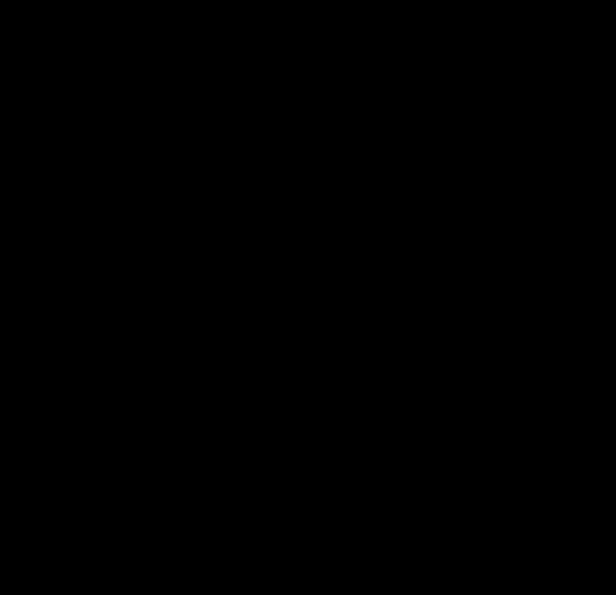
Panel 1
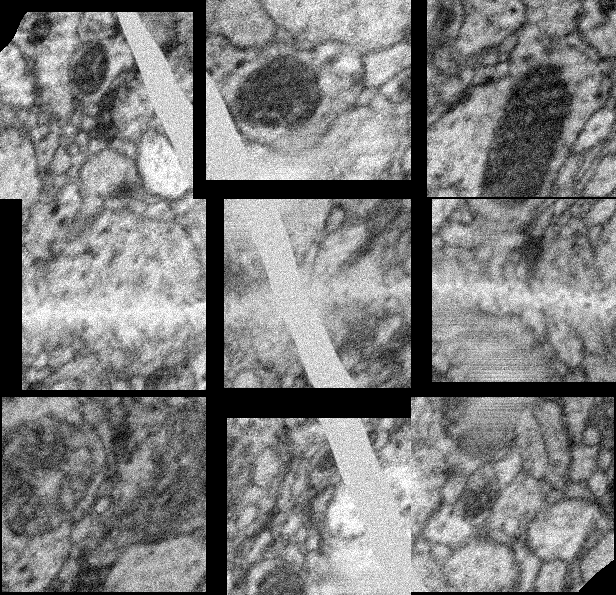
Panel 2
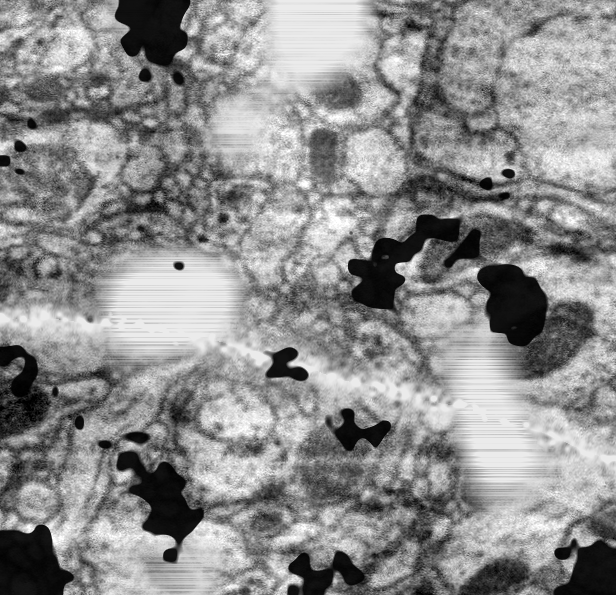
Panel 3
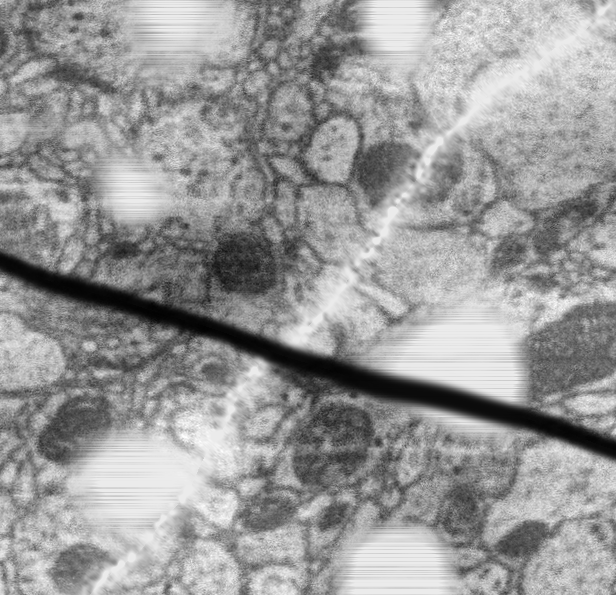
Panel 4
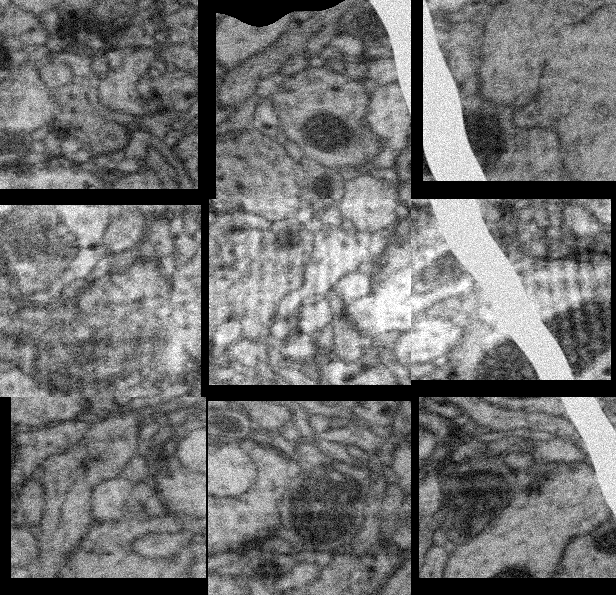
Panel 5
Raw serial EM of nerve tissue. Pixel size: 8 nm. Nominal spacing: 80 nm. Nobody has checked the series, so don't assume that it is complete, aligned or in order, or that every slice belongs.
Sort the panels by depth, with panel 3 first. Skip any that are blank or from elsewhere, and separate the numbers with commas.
3, 5, 2, 4

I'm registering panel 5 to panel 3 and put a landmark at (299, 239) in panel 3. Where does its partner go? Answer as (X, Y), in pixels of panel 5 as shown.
(294, 276)

